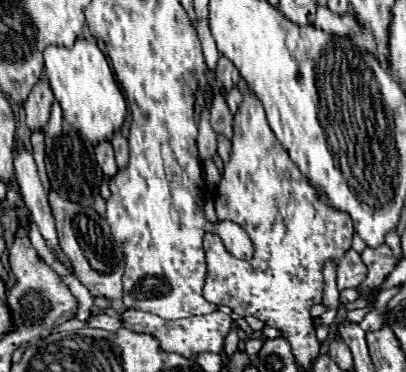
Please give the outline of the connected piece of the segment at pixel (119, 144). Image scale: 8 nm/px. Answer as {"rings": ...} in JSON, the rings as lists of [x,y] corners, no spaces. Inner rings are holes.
{"rings":[[[117,132],[111,140],[113,144],[113,150],[115,150],[115,158],[117,158],[117,166],[119,168],[125,168],[127,166],[127,160],[129,160],[129,144],[127,140],[121,136],[121,132]]]}

